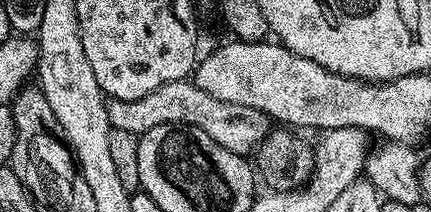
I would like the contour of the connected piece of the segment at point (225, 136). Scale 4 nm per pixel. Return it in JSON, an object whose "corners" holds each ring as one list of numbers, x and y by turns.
{"corners":[[192,79,162,83,162,87,150,91,150,95,142,95,142,99,123,101,114,97,107,102,107,106,108,122,114,129,139,135,163,125,188,125,192,129,206,131,206,135,210,135,214,143,226,147,226,151,241,155,255,154,270,132,267,114,254,107,226,103,226,99,214,99,214,95,202,91,202,87,198,87]]}

